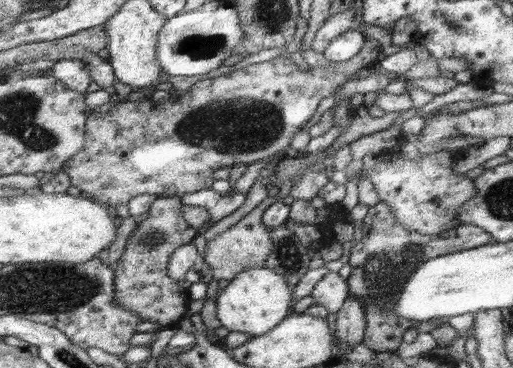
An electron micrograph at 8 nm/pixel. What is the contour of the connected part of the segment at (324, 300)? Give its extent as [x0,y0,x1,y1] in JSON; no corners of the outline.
[313,271,349,314]

